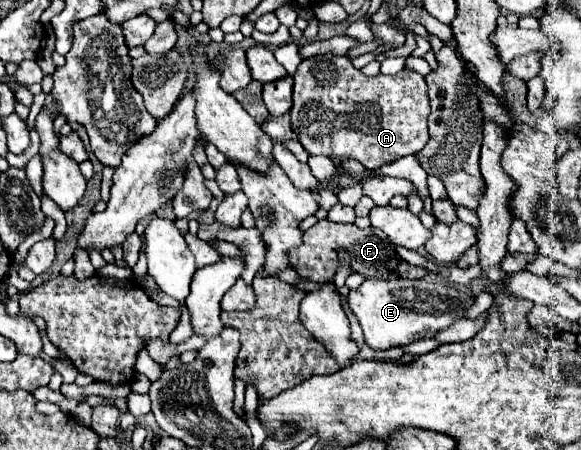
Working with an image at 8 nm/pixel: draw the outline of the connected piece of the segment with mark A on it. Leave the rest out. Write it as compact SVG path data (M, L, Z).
M312 56L306 58L294 74L294 104L290 108L290 122L298 142L310 156L326 158L352 158L358 160L366 170L376 170L402 156L420 152L428 142L428 120L430 102L426 94L424 78L414 70L400 70L394 76L378 74L366 76L352 66L346 56Z

